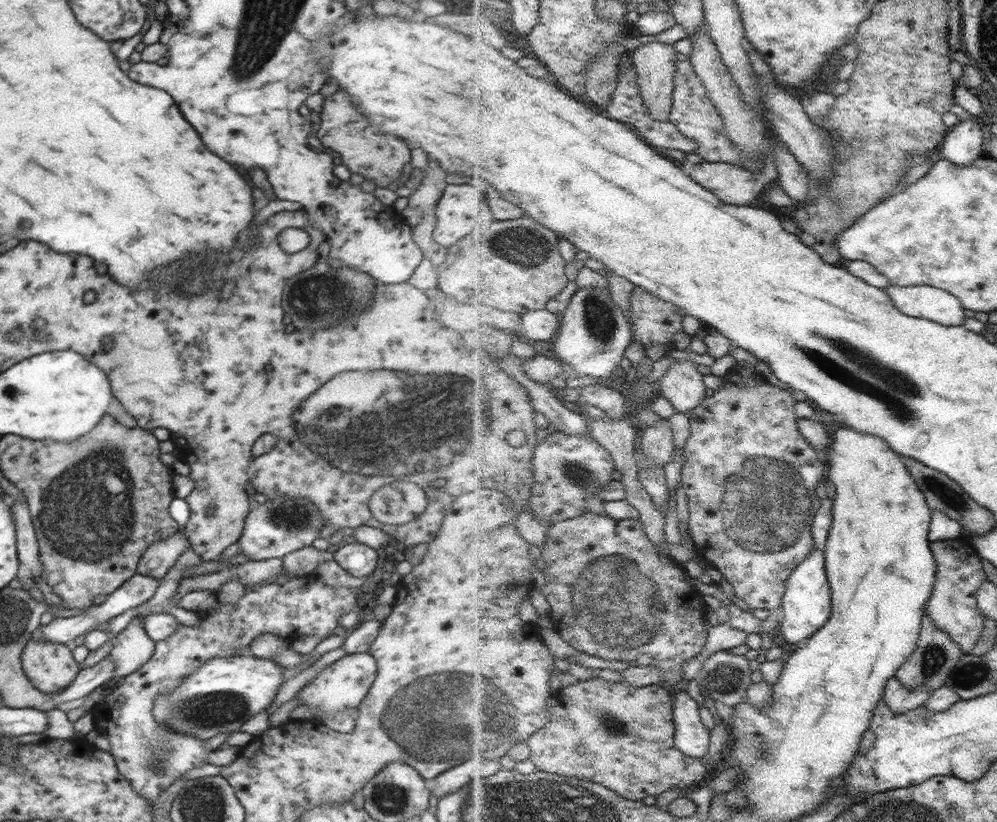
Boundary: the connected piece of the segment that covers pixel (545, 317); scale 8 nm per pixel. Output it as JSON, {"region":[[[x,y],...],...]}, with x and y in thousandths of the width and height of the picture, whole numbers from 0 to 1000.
{"region":[[[550,376],[530,378],[518,392],[520,400],[535,414],[552,414],[565,395],[558,381]]]}

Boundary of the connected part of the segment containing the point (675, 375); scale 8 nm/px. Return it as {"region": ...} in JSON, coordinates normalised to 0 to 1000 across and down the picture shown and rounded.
{"region":[[[690,437],[676,439],[661,465],[664,482],[671,484],[682,502],[690,504],[696,500],[710,482],[706,465],[708,451],[698,439]]]}

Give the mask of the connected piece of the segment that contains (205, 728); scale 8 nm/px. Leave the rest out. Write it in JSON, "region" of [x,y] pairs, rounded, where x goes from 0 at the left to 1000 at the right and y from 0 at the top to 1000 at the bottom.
{"region":[[[253,796],[212,800],[190,820],[174,842],[161,844],[155,852],[152,873],[156,881],[162,881],[166,888],[171,886],[173,889],[197,895],[205,901],[219,893],[239,889],[247,877],[271,860],[285,828],[284,818],[285,814],[276,803],[261,802]]]}

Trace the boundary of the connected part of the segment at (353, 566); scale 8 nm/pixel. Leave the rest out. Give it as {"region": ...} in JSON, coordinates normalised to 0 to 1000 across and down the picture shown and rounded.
{"region":[[[355,658],[341,667],[334,665],[335,681],[353,701],[367,701],[379,686],[379,672],[369,663]]]}

